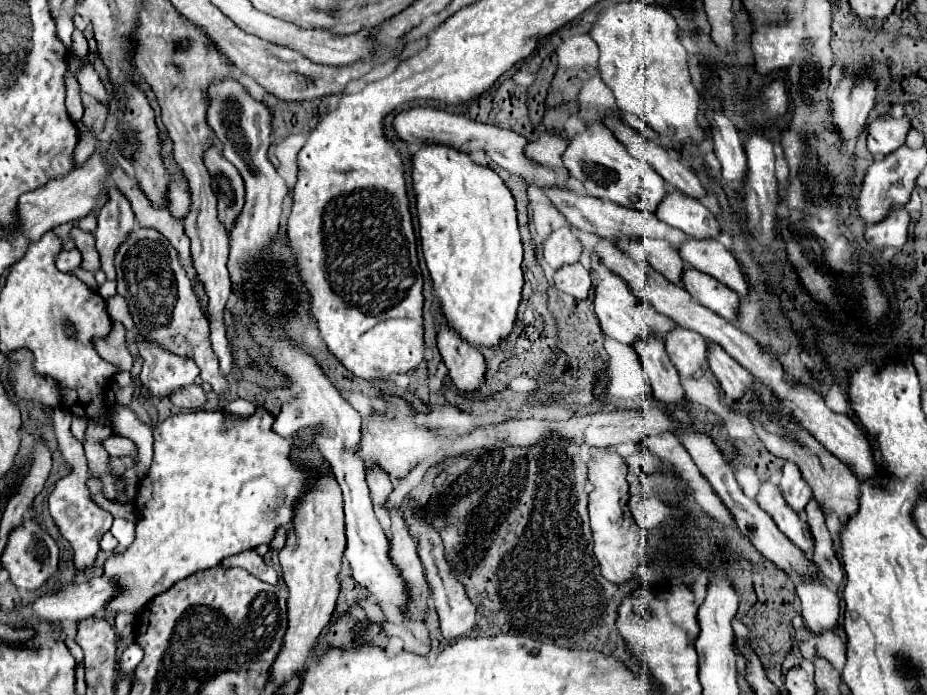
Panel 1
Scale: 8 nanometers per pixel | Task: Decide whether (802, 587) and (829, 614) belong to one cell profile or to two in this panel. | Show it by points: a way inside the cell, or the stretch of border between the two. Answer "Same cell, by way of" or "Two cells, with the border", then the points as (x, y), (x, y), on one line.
Same cell, by way of (810, 606)

